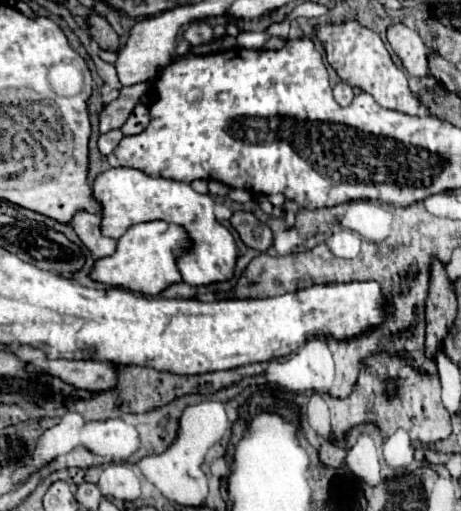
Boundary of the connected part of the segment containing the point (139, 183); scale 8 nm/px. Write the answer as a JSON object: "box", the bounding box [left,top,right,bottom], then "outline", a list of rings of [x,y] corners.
{"box":[92,166,238,286],"outline":[[[128,166],[110,168],[98,174],[92,182],[92,196],[102,206],[100,230],[108,238],[118,238],[132,224],[150,222],[150,220],[164,220],[164,222],[182,226],[190,238],[190,246],[186,246],[178,254],[176,266],[186,284],[200,286],[200,284],[210,284],[210,282],[224,282],[232,276],[238,252],[236,252],[236,244],[230,230],[218,224],[214,216],[212,196],[198,194],[186,182],[150,176],[142,170],[128,168]]]}

